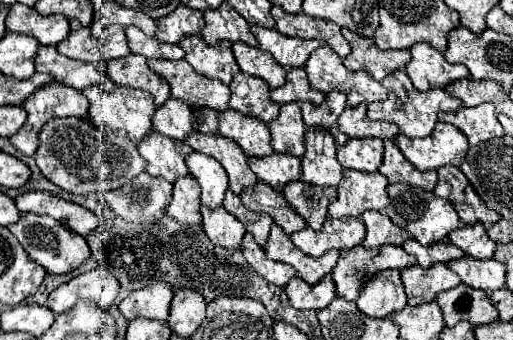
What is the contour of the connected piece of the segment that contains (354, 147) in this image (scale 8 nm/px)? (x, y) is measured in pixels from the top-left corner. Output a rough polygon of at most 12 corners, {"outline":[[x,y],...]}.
{"outline":[[352,138],[338,146],[342,168],[376,172],[380,138]]}

